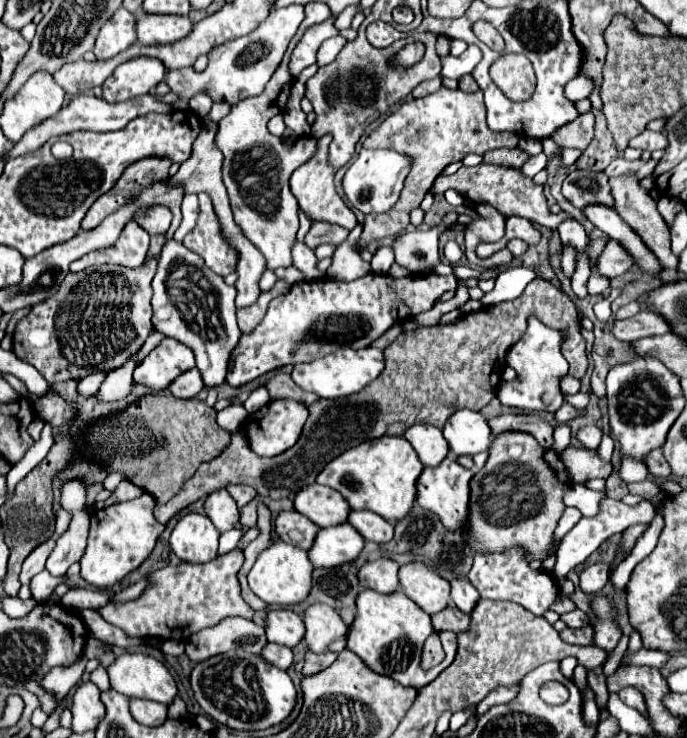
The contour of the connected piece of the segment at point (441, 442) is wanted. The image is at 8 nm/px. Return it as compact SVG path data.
M428 423L412 425L404 437L412 443L420 461L426 467L438 467L450 451L448 441L442 435L442 429L436 429L434 425L428 425Z

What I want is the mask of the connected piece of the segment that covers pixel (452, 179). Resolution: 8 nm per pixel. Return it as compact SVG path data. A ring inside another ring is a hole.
M480 163L476 167L460 167L454 175L440 175L432 187L432 193L444 193L448 189L456 189L462 197L466 197L472 203L494 205L506 217L520 215L520 217L532 219L538 225L548 225L552 229L556 229L558 223L562 219L566 219L566 215L554 217L550 213L550 209L546 205L546 197L544 197L544 187L536 185L530 177L522 175L522 171L518 171L518 169L508 169L508 167L488 165L488 163Z

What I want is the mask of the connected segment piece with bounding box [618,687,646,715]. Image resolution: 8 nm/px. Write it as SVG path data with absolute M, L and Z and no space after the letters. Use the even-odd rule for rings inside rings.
M624 687L622 691L618 691L618 695L620 695L620 699L622 699L628 707L634 707L634 709L638 709L640 713L646 715L644 697L642 697L642 693L640 693L636 687Z

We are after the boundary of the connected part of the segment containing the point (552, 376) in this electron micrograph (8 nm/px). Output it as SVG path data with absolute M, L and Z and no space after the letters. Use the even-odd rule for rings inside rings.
M530 317L524 337L518 343L514 343L506 355L506 363L512 369L516 369L520 379L512 383L504 383L500 387L498 399L502 401L502 405L516 407L522 411L552 411L554 413L564 403L560 387L558 387L558 379L568 373L568 361L562 357L560 345L562 345L562 335L558 331L552 331L546 325L542 325L536 317Z

